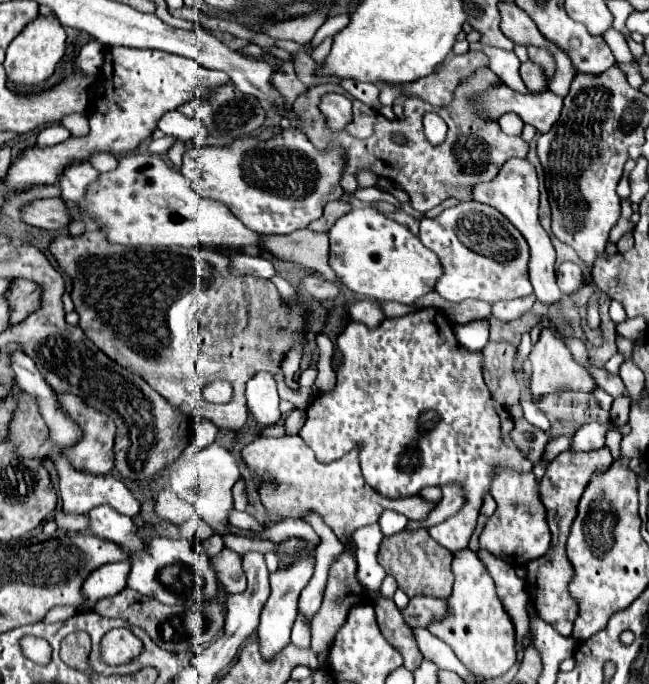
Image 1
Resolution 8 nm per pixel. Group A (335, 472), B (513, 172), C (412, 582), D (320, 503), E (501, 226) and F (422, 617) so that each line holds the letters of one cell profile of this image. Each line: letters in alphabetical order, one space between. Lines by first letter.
A D
B
C
E
F

